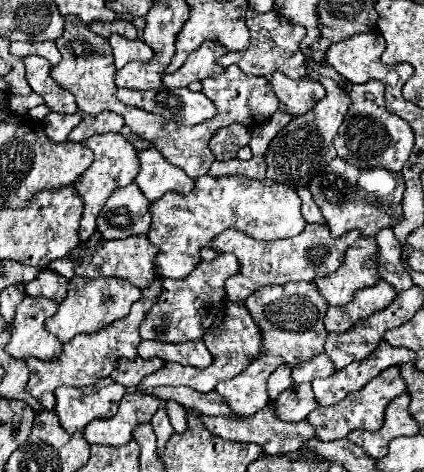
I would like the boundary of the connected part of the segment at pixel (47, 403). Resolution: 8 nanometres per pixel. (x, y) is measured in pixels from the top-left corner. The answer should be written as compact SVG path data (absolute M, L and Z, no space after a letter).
M158 277L158 279L154 279L154 283L148 289L142 289L142 297L132 305L128 317L112 323L112 327L104 327L98 333L76 335L76 339L64 343L64 349L58 359L42 361L36 357L28 357L26 363L30 367L30 381L26 385L26 391L50 411L50 409L54 409L54 389L56 387L60 387L60 385L70 385L70 387L94 385L96 381L110 377L110 371L116 369L116 363L120 357L136 359L136 347L142 341L142 337L138 335L138 327L144 321L148 309L160 299L160 287L162 287L162 279Z

